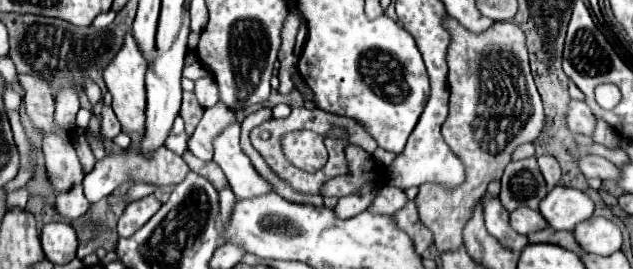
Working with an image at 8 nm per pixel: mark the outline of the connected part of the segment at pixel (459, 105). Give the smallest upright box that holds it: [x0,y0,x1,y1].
[415,17,543,253]

